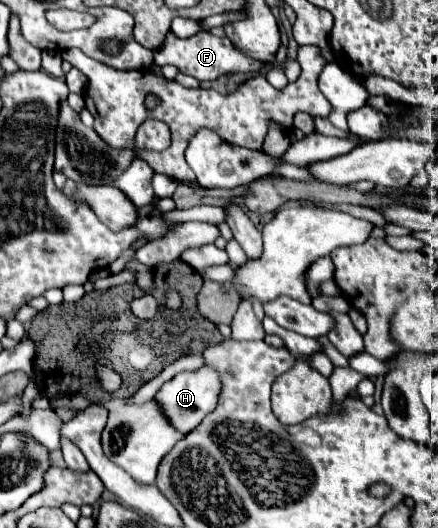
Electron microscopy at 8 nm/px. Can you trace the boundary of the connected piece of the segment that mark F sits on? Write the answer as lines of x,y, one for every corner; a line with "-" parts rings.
167,33
167,37
163,39
163,43
153,49
155,55
155,63
159,67
163,65
173,65
177,67
181,73
191,75
199,81
213,81
225,73
257,73
263,69
261,63
249,59
247,55
241,55
233,43
227,37
213,37
209,33
201,33
201,35
193,35
189,39
179,39
173,33

